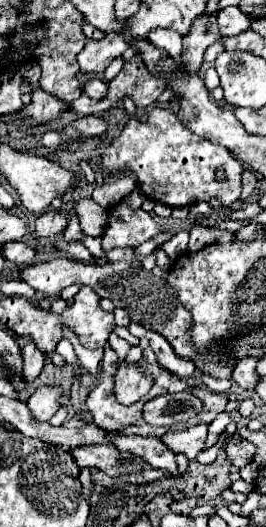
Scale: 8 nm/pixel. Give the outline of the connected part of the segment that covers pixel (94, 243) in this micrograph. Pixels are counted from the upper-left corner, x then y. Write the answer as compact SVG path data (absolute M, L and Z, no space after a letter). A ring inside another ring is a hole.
M83 235L82 243L86 246L86 248L91 252L91 254L95 258L101 258L105 256L104 250L102 250L101 246L101 237L91 237Z

